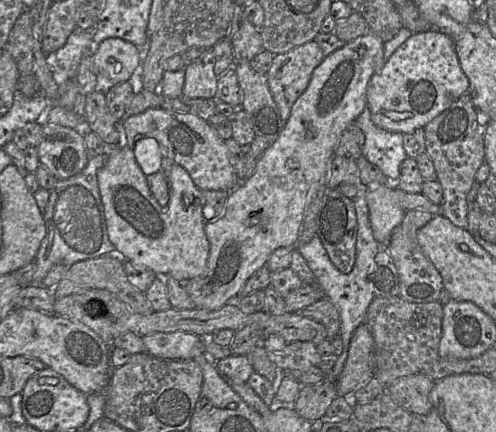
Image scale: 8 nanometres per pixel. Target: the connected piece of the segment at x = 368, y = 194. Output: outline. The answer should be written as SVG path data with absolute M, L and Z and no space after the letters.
M341 183L334 189L351 199L357 195L365 196L373 236L381 245L386 246L394 229L400 225L406 214L399 203L396 188L381 185L370 189L362 183Z

